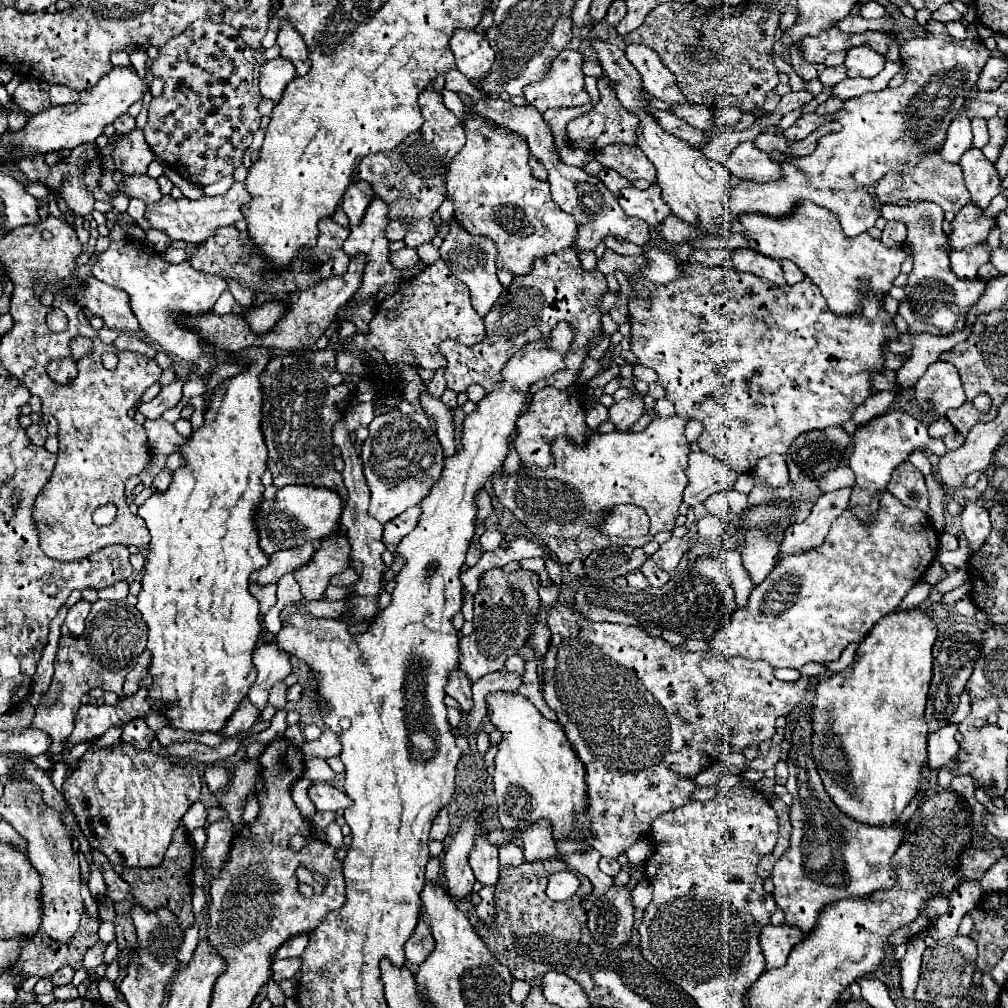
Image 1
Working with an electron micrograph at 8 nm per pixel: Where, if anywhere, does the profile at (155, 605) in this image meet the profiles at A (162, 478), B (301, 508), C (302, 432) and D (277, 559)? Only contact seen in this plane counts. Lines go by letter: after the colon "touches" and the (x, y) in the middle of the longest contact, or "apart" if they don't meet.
A: touches (167, 485)
B: touches (258, 530)
C: touches (261, 409)
D: touches (259, 568)

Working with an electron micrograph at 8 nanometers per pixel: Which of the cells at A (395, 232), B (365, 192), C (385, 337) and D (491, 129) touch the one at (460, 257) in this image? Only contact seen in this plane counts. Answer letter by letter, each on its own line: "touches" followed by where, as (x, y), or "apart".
A: apart
B: apart
C: touches (462, 283)
D: touches (480, 234)

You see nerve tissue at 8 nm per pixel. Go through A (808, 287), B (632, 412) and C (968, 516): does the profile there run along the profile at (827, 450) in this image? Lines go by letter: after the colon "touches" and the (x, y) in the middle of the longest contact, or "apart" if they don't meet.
A: touches (809, 431)
B: apart
C: apart

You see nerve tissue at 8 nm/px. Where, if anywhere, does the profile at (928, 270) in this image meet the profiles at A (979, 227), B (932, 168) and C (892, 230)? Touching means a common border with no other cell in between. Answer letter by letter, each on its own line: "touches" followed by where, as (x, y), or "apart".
A: touches (948, 243)
B: touches (917, 201)
C: touches (903, 224)

